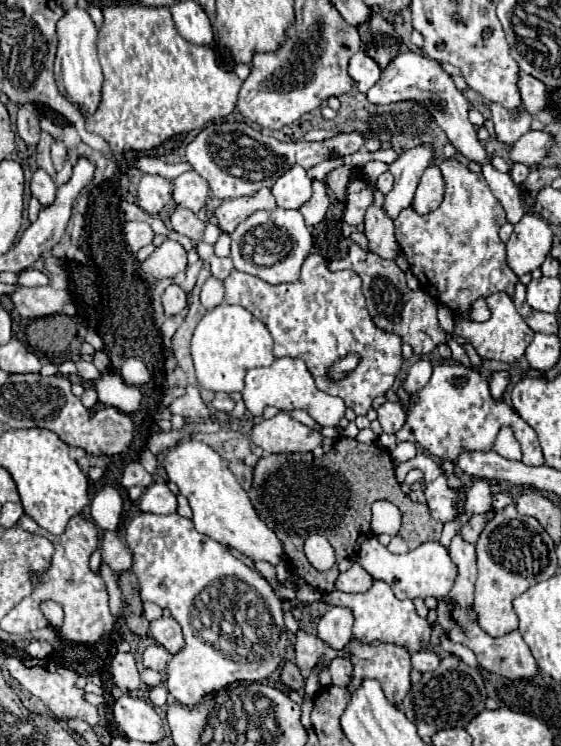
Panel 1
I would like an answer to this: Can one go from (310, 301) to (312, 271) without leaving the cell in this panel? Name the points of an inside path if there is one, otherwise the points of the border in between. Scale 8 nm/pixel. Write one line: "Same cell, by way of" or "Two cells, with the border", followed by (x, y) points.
Same cell, by way of (313, 286)

